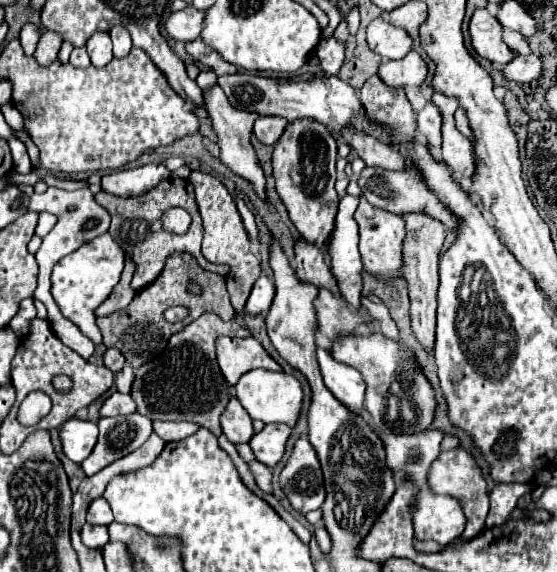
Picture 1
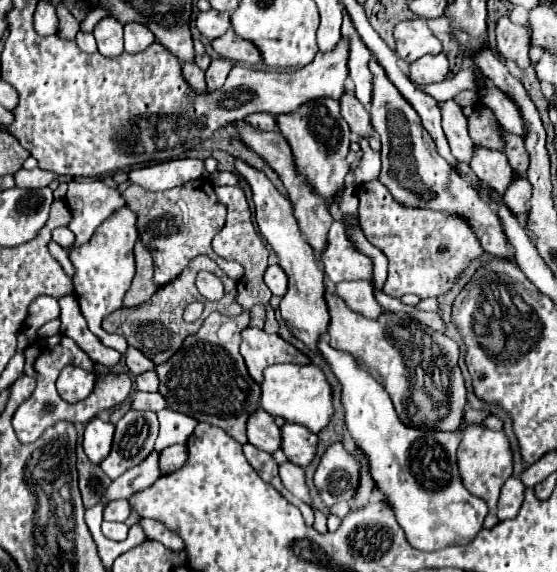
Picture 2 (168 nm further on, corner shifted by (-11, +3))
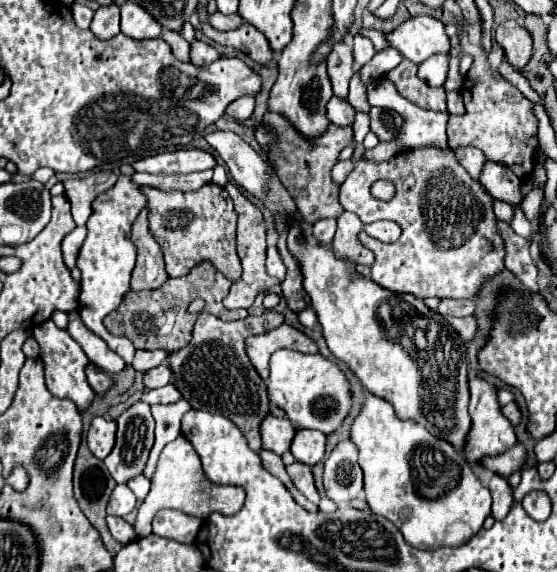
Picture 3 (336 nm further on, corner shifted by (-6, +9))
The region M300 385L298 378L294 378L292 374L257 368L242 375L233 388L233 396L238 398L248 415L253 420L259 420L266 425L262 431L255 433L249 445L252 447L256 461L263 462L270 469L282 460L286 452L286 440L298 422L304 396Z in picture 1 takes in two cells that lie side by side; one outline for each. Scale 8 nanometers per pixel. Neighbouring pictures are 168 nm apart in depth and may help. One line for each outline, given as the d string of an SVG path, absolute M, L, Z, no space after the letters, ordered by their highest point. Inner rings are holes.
M257 368L240 377L236 387L233 388L233 396L238 398L253 420L259 420L264 424L287 424L290 428L294 428L301 413L304 396L300 385L298 378L294 378L292 374Z
M265 424L263 430L255 433L250 439L256 461L263 462L270 469L274 468L286 452L288 436L292 434L292 428L287 424Z

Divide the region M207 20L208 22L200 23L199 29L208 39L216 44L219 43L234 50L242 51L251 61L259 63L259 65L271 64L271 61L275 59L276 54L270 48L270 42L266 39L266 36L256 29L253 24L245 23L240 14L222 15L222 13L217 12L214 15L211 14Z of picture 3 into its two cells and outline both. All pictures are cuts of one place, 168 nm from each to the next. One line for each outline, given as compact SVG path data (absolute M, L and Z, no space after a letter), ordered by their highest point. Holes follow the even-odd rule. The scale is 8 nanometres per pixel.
M220 12L211 14L207 20L212 27L219 29L219 31L233 31L245 23L240 14L222 15Z
M202 22L199 29L216 44L219 43L242 51L251 61L259 63L259 65L271 64L271 61L276 57L266 36L253 24L243 23L240 28L233 31L219 31L219 29L212 27L210 22Z

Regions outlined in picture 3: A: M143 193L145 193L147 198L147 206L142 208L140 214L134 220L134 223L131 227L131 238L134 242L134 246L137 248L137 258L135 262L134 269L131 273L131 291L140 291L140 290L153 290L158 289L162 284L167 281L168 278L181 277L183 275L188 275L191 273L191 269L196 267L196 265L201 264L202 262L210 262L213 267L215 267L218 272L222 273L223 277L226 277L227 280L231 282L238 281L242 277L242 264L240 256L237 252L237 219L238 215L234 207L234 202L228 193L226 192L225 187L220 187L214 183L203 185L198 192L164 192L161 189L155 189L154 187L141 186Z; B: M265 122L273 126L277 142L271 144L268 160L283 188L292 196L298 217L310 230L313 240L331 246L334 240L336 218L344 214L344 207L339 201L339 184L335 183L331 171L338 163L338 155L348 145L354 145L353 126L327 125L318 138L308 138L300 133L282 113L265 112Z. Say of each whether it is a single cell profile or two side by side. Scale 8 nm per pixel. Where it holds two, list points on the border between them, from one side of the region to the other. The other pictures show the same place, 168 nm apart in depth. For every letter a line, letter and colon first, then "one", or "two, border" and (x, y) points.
A: two, border (147, 206), (148, 228), (162, 250), (165, 271), (169, 277)
B: two, border (335, 219), (333, 217), (319, 217), (309, 229)

